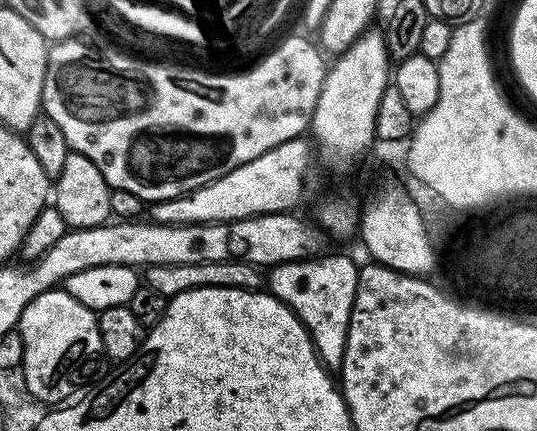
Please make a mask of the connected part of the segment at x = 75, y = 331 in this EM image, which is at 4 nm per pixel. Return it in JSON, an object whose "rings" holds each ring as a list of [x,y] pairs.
{"rings":[[[56,288],[38,294],[23,309],[17,329],[25,340],[25,356],[21,367],[25,384],[39,402],[66,403],[76,393],[74,390],[78,386],[86,387],[104,369],[105,359],[96,311],[81,304],[81,300],[69,296],[66,289]]]}

